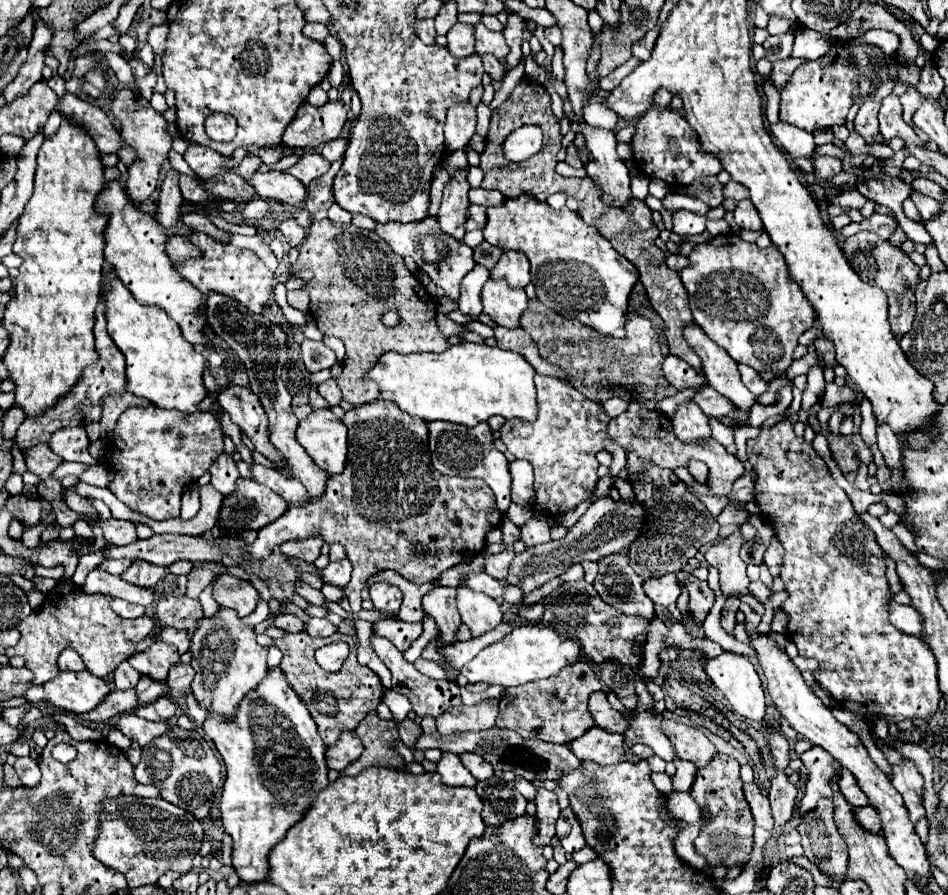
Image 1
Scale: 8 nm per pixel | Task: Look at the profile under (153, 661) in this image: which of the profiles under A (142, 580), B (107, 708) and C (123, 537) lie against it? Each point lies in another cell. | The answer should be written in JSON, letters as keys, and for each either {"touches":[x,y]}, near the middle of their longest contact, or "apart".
{"A":"apart","B":"apart","C":"apart"}

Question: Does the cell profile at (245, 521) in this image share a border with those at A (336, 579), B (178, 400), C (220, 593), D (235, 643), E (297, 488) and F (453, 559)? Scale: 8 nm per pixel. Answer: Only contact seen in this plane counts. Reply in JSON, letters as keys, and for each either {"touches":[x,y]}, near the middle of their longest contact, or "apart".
{"A":"apart","B":"apart","C":"apart","D":"apart","E":{"touches":[271,489]},"F":{"touches":[275,520]}}

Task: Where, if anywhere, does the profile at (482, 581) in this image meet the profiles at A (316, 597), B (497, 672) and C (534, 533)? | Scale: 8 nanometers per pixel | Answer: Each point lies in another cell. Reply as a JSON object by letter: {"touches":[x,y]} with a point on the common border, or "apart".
{"A":"apart","B":"apart","C":"apart"}

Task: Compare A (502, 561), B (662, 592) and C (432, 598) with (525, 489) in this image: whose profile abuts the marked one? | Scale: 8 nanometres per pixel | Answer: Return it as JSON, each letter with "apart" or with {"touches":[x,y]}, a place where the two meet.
{"A":"apart","B":"apart","C":"apart"}

